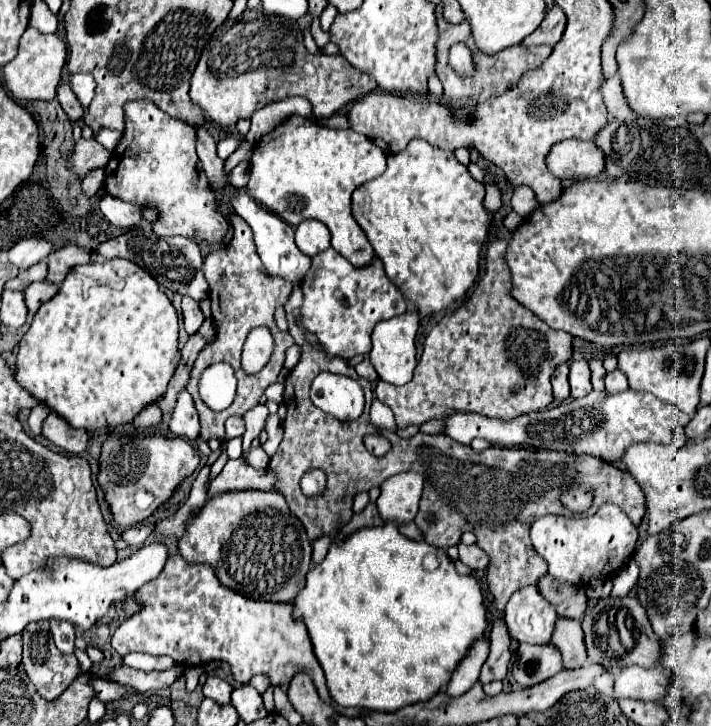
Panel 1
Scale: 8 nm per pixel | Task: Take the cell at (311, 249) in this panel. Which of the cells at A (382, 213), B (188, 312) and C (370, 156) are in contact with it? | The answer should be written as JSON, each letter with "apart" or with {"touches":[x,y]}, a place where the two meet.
{"A":"apart","B":"apart","C":{"touches":[321,222]}}

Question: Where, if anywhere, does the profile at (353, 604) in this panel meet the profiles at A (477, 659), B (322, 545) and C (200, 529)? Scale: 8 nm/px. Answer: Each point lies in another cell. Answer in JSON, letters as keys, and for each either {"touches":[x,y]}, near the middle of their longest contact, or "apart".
{"A":{"touches":[461,661]},"B":{"touches":[326,554]},"C":{"touches":[302,582]}}

